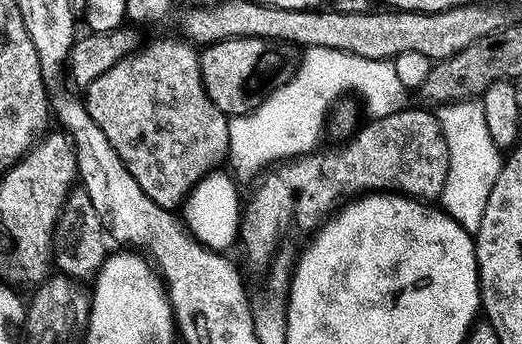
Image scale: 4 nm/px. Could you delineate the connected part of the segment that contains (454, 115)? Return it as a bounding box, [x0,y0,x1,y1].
[435,99,503,234]

